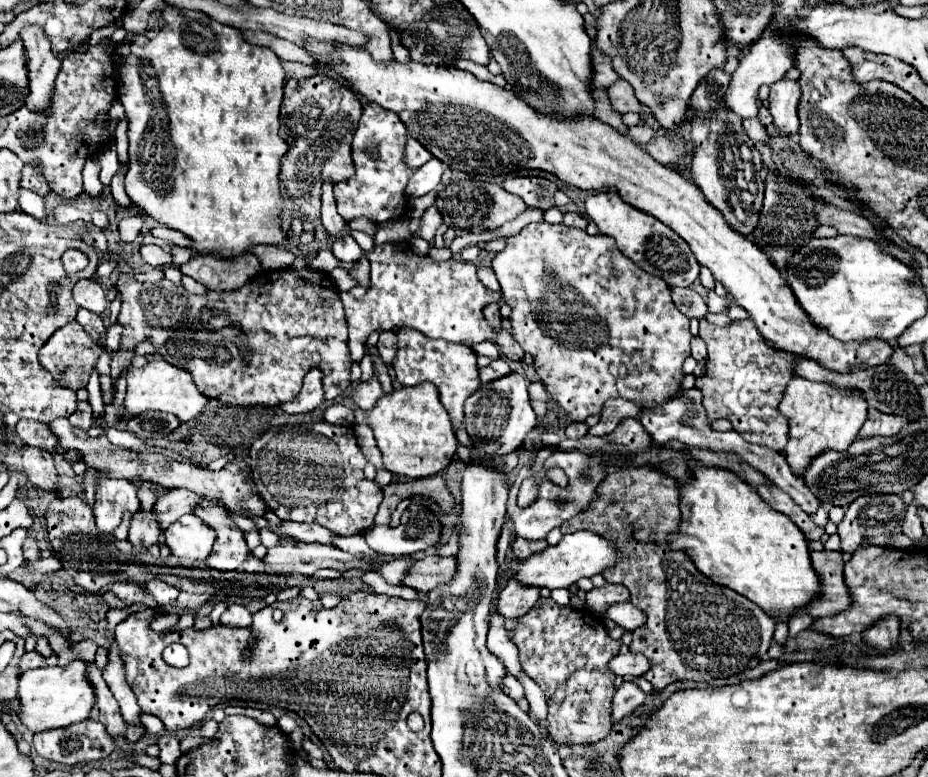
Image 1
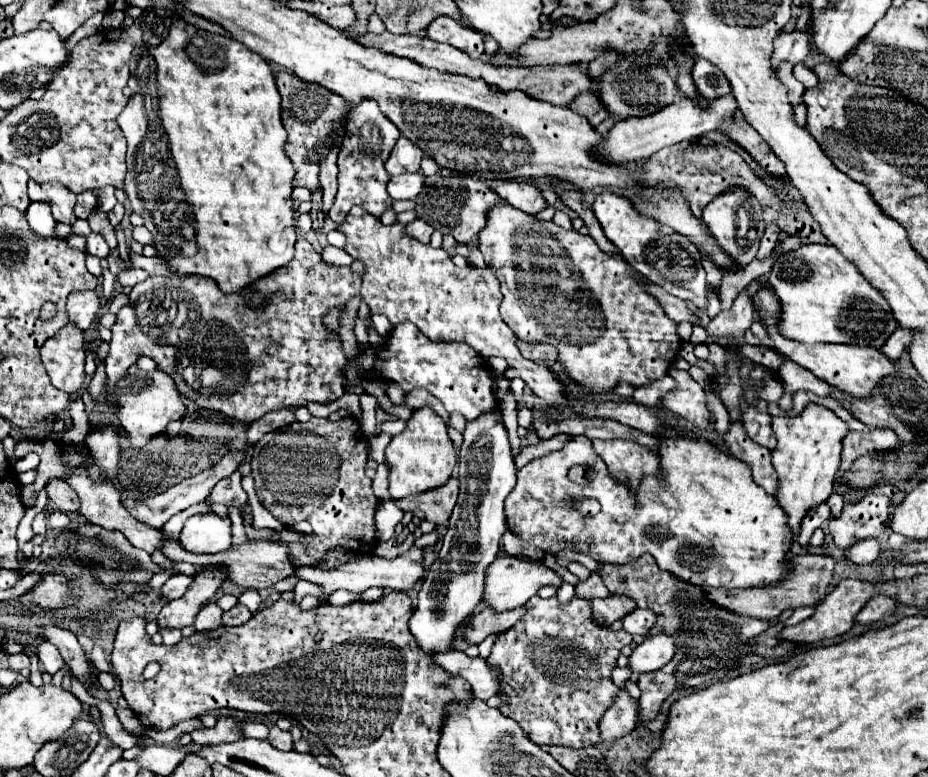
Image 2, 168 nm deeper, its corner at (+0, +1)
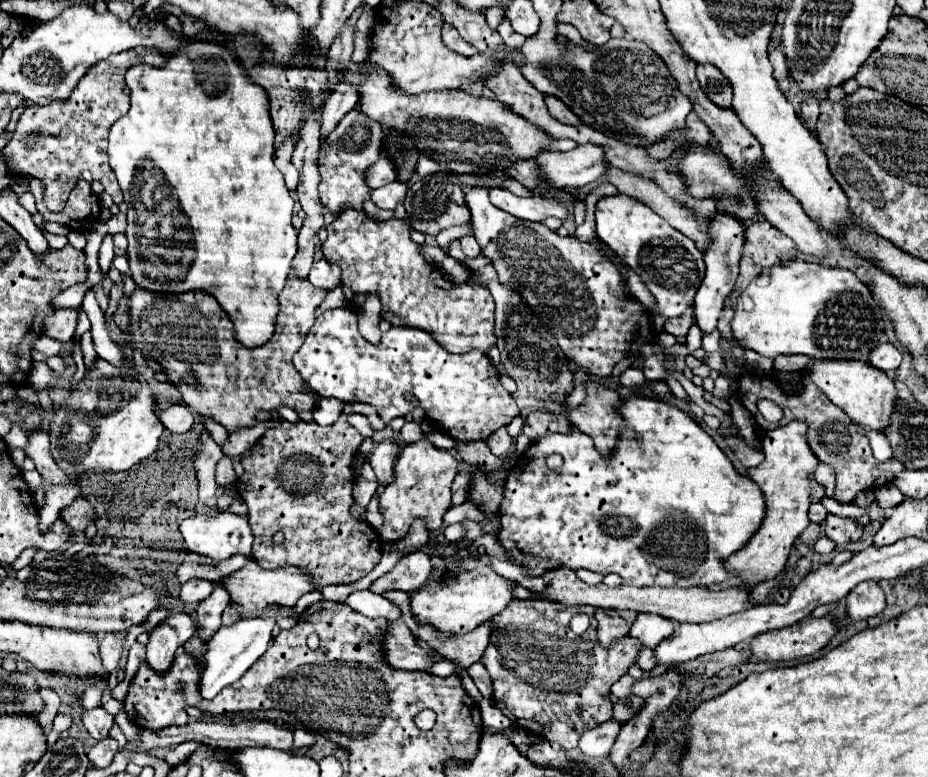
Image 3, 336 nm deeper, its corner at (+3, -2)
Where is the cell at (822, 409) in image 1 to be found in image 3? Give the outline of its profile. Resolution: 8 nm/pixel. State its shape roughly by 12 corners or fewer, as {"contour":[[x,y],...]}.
{"contour":[[801,422],[765,432],[747,476],[767,508],[725,568],[751,590],[785,568],[809,526],[819,460]]}

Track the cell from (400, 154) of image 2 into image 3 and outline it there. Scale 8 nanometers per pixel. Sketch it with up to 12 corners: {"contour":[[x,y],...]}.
{"contour":[[381,156],[365,172],[369,188],[395,182],[397,170]]}

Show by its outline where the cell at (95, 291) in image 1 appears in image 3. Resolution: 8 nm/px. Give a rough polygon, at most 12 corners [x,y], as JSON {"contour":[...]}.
{"contour":[[57,310],[45,320],[45,336],[69,342],[77,310]]}

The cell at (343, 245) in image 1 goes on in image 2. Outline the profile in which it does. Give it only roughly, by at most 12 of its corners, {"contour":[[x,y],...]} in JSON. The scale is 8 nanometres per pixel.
{"contour":[[328,245],[322,259],[330,265],[352,265],[352,257]]}

